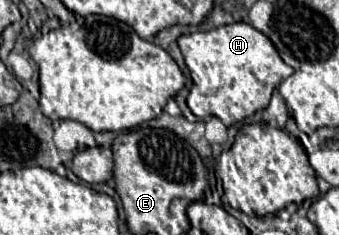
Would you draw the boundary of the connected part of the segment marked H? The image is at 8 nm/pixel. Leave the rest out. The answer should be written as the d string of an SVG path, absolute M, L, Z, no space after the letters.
M243 21L211 31L181 35L177 43L193 79L187 97L189 109L199 119L209 115L219 117L225 127L265 109L271 101L273 89L293 73L293 69L279 57L273 43L261 31Z

